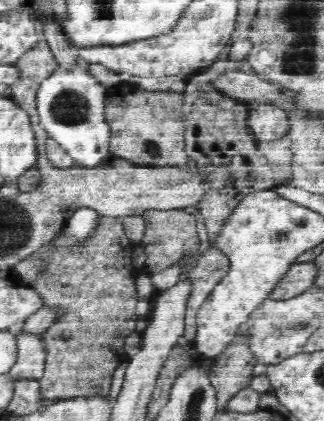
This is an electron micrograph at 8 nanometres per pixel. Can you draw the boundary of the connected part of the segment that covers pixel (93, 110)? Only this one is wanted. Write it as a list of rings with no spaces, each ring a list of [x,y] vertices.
[[[59,65],[51,76],[47,77],[38,91],[36,108],[39,112],[41,126],[48,132],[48,136],[57,140],[59,145],[72,157],[75,164],[85,168],[94,168],[109,156],[110,130],[104,121],[104,104],[106,101],[106,89],[87,69],[73,66]]]

